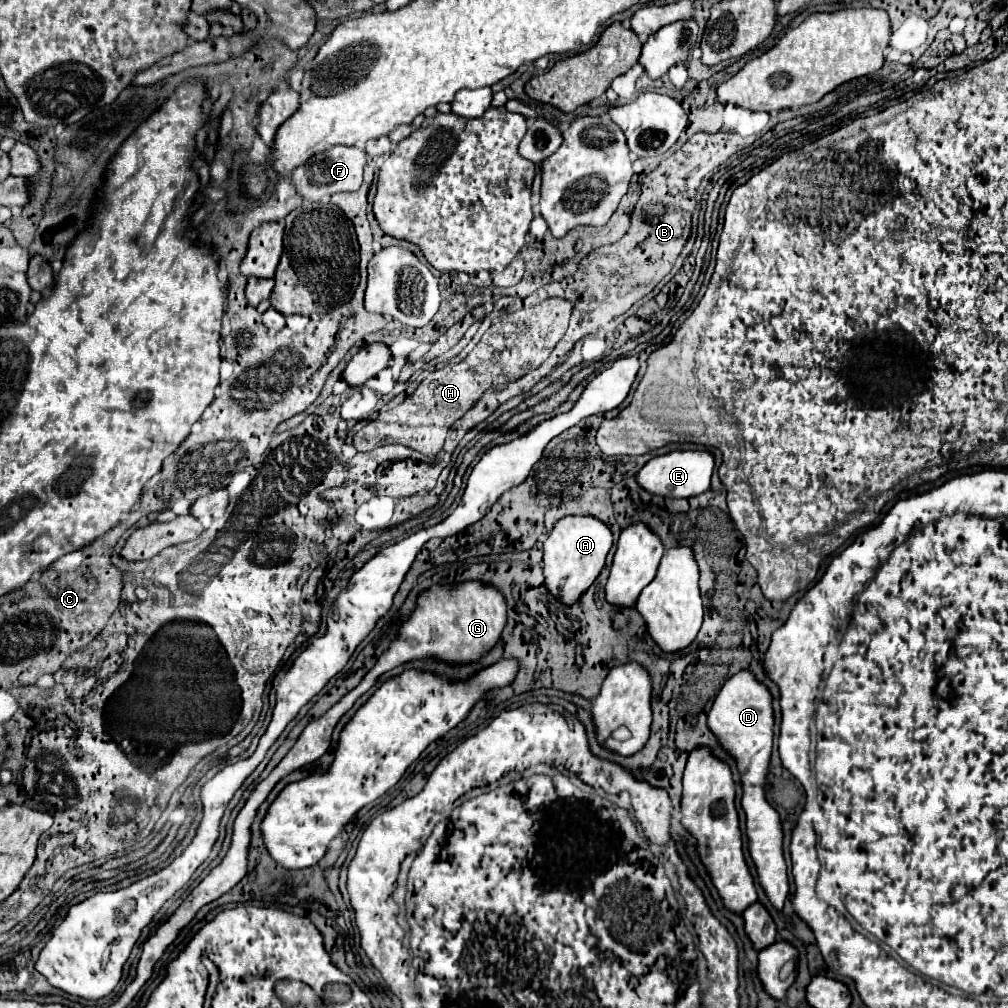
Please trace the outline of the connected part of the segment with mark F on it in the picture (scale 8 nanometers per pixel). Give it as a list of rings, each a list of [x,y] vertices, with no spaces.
[[[332,146],[326,154],[316,154],[306,166],[298,166],[292,176],[292,186],[306,200],[318,200],[320,196],[332,196],[334,192],[354,192],[362,184],[362,170],[366,164],[366,152],[354,146]]]

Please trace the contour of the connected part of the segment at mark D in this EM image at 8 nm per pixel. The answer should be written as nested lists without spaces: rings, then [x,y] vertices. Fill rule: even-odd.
[[[740,670],[734,674],[718,692],[714,698],[712,710],[708,712],[708,730],[716,736],[718,744],[726,754],[730,754],[738,766],[740,772],[740,784],[742,784],[742,808],[746,812],[746,836],[748,836],[748,852],[752,856],[752,862],[758,872],[758,882],[762,890],[766,892],[770,904],[776,910],[782,910],[784,900],[788,896],[788,868],[782,854],[782,826],[778,812],[766,802],[764,798],[764,784],[766,784],[766,772],[772,752],[772,740],[774,740],[774,712],[772,712],[772,696],[756,682],[754,674],[750,670]]]

